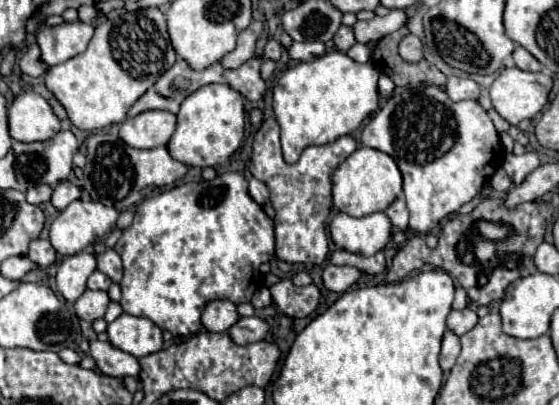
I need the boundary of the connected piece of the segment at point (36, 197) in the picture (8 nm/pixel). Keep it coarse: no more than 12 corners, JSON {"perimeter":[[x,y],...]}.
{"perimeter":[[38,185],[26,191],[26,201],[42,205],[50,201],[50,185]]}

